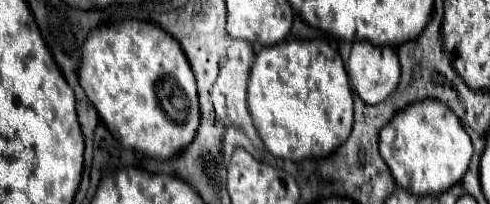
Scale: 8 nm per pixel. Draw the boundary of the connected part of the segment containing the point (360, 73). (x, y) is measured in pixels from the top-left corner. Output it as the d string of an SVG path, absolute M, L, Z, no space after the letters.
M355 41L347 65L347 73L357 95L377 105L397 87L401 77L401 65L391 45L371 45L369 41Z

